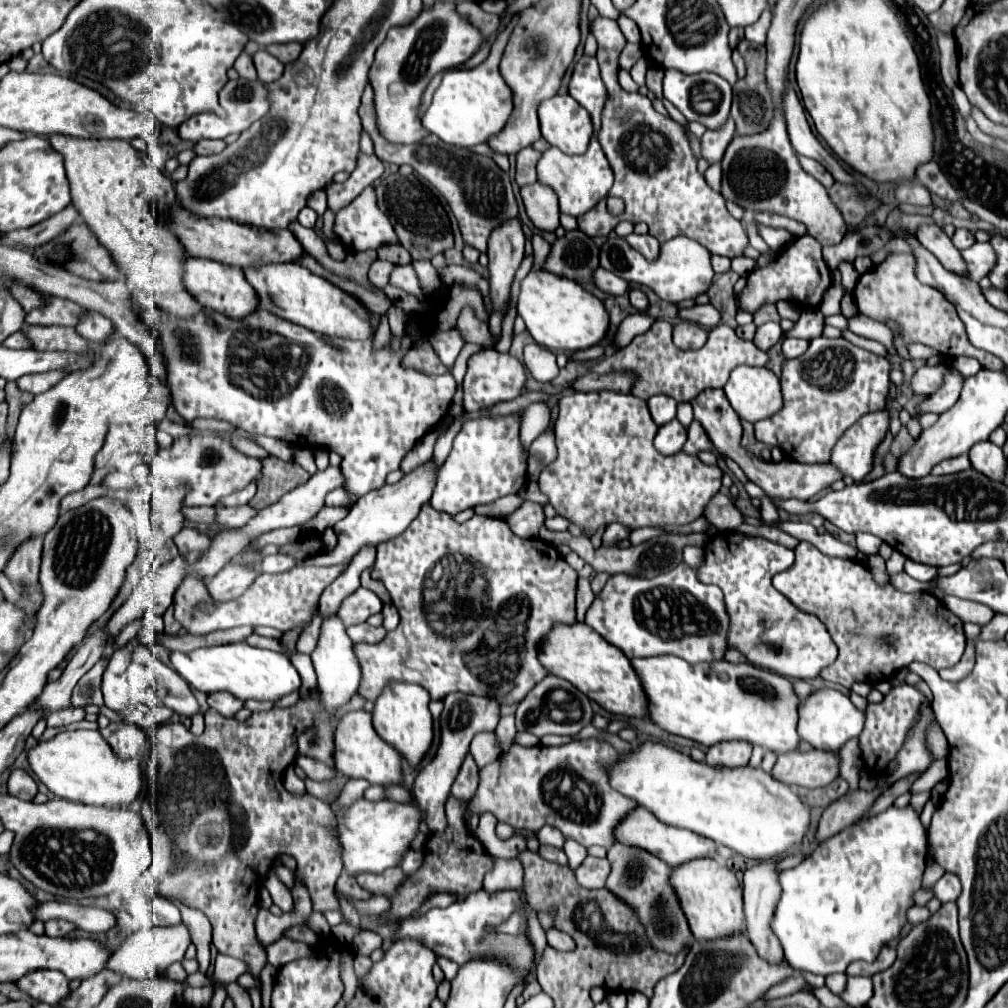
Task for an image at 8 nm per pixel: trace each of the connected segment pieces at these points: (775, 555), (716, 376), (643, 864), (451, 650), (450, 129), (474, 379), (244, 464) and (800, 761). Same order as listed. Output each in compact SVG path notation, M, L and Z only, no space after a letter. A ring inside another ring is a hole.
M734 530L718 532L708 540L704 550L706 550L706 558L702 566L696 568L696 574L700 582L716 584L724 592L726 610L730 616L730 634L728 634L730 648L738 648L754 666L760 666L764 670L774 670L776 674L782 674L786 678L800 678L800 680L816 678L822 668L830 666L836 660L838 648L832 642L820 618L798 610L784 594L780 594L772 586L772 576L794 564L794 550L764 538L750 538L750 536L738 534Z
M656 320L648 332L636 336L626 348L618 350L610 358L602 358L592 372L610 374L610 372L634 372L636 380L632 384L630 394L642 400L648 400L654 394L672 396L678 402L690 402L706 388L722 388L730 376L730 372L740 366L766 366L768 354L758 350L752 342L740 340L734 330L726 324L718 324L710 330L708 342L700 350L680 350L672 342L672 324L664 320Z
M614 844L608 850L608 860L612 864L612 872L606 882L606 888L618 894L618 898L622 898L626 904L634 906L638 920L646 926L650 944L656 950L666 950L670 954L690 948L692 934L690 934L686 916L678 904L678 896L668 884L668 876L672 868L660 862L660 858L654 858L652 854L648 854L646 850L638 850L638 848L630 848L622 844Z
M424 504L400 536L378 546L372 578L384 582L400 614L398 628L388 632L382 642L354 644L354 654L362 668L358 692L372 702L388 682L418 684L428 690L432 700L444 700L450 692L466 692L494 698L502 706L520 702L548 676L538 662L538 646L544 634L554 622L576 622L578 574L552 544L540 538L524 542L502 518L476 514L460 524L450 514ZM456 554L466 556L464 560L470 568L476 568L480 578L484 578L480 582L484 586L470 586L472 582L466 576L460 594L452 592L450 582L456 576L444 576L444 562ZM440 580L448 580L448 586L444 588ZM476 590L484 596L470 596ZM476 618L480 618L478 626L474 624Z
M519 12L514 15L512 24L498 36L498 40L492 46L492 54L480 66L448 70L442 76L442 84L434 92L432 104L428 106L428 110L422 116L422 124L428 132L436 134L446 144L470 148L470 146L488 142L494 134L498 134L504 128L504 124L508 122L508 116L512 114L512 108L514 108L514 102L512 102L514 94L508 88L508 84L502 80L498 64L500 64L500 56L504 52L504 44L510 36L510 30L512 30L512 26L516 25L519 15Z
M482 348L468 358L468 372L464 376L464 410L478 412L480 408L490 408L502 400L516 398L520 396L524 384L524 366L516 358L510 354L500 354L494 348Z
M182 436L174 440L172 448L144 454L144 460L166 486L178 486L178 482L192 486L192 492L186 496L186 506L216 506L224 496L246 488L262 474L262 462L258 458L242 454L228 440L216 436Z
M786 752L778 756L772 776L786 784L796 784L804 788L828 786L840 776L840 754L838 752Z

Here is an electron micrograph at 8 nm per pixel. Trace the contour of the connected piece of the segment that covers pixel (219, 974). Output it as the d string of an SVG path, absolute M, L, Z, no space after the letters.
M218 954L216 956L216 970L214 970L214 978L222 984L226 982L232 982L236 980L240 974L246 972L246 964L238 958L232 958L232 956L224 956L224 954Z

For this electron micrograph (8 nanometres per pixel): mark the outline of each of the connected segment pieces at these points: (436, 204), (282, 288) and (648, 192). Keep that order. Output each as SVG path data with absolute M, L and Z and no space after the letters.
M396 172L376 182L374 192L378 208L388 214L400 244L410 252L412 260L432 260L432 256L454 246L454 234L442 198L438 190L432 188L426 180L418 178L416 174L402 176Z
M268 262L264 266L244 268L244 278L250 286L254 286L258 306L272 314L278 314L280 318L332 336L344 336L344 338L348 336L358 340L370 336L370 322L366 308L354 296L342 292L324 278L312 274L308 268L290 262Z
M596 18L592 22L592 34L598 40L598 64L602 80L608 90L608 100L602 110L602 126L598 130L598 142L614 170L614 186L608 196L618 196L626 202L626 210L620 216L612 216L606 210L606 200L600 200L592 210L578 218L578 228L588 236L608 236L622 220L632 224L646 222L650 234L658 242L668 242L674 236L688 236L706 246L712 254L742 256L748 246L748 236L740 220L736 220L724 204L724 198L710 190L704 176L696 170L696 160L688 146L684 128L658 114L652 102L642 94L630 94L618 84L618 56L626 46L626 38L616 20Z

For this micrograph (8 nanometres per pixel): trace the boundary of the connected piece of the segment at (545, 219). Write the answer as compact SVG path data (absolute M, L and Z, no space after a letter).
M536 182L534 186L522 188L522 200L526 206L526 214L532 220L532 224L542 232L554 232L560 226L560 210L558 210L558 198L552 190Z

